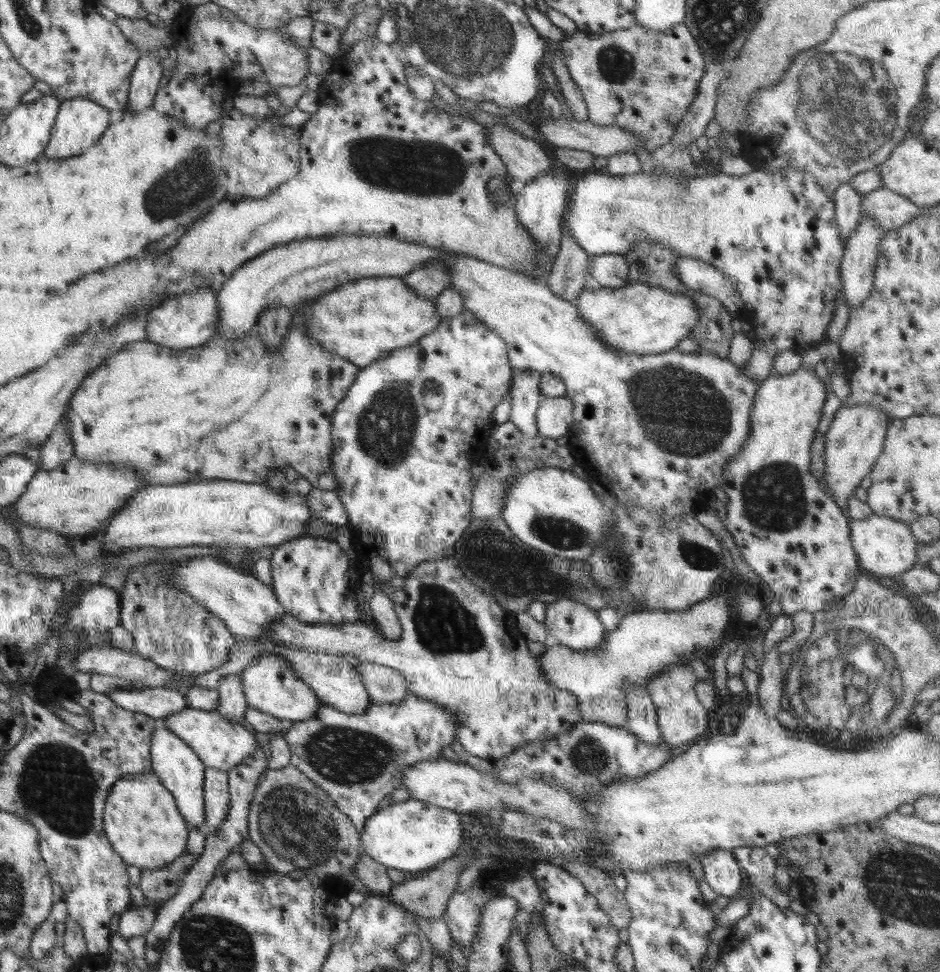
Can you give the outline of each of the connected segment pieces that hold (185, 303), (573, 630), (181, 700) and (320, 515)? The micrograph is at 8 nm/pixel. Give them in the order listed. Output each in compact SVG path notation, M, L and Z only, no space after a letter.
M218 284L178 297L168 298L148 316L146 340L171 349L189 349L204 344L215 336L219 324Z
M564 597L547 603L545 609L544 626L558 645L586 650L601 648L604 644L604 636L608 632L600 623L596 610Z
M171 687L116 689L107 693L126 710L148 714L153 719L163 719L190 707L183 693Z
M313 488L306 496L308 499L309 513L318 520L325 520L335 525L346 525L348 522L337 492Z

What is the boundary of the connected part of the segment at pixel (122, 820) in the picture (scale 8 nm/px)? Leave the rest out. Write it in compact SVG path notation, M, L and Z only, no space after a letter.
M155 774L128 775L116 781L107 798L106 810L103 815L103 829L111 839L112 846L124 857L124 862L140 870L156 870L171 865L176 858L187 850L189 826L179 813L172 793L164 788L163 783Z

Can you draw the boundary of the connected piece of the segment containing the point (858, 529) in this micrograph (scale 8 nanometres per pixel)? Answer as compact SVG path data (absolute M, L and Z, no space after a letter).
M872 513L872 516L862 520L850 519L849 527L850 542L858 557L861 571L878 577L895 577L916 565L916 548L919 543L911 533L909 525L901 520Z

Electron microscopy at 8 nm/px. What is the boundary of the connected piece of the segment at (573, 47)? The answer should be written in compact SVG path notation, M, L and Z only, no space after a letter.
M683 22L666 32L641 26L614 29L605 33L576 30L559 42L559 54L572 80L579 86L587 106L589 121L602 126L619 126L645 140L651 152L662 147L677 132L681 118L696 98L699 82L705 73L705 60L693 34Z

